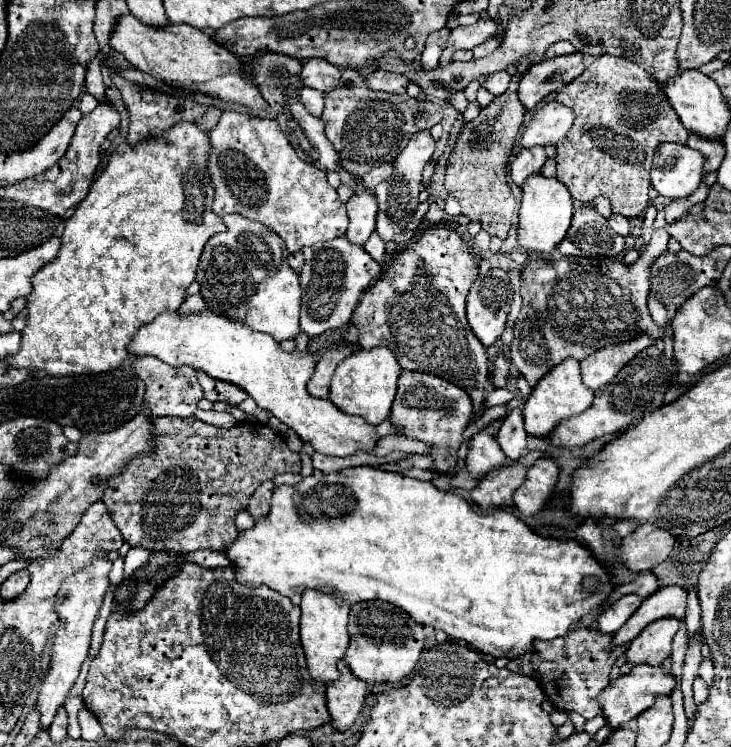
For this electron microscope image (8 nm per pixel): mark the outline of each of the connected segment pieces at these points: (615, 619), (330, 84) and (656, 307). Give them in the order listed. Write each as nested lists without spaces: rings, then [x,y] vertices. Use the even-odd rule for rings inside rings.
[[[625,595],[619,601],[615,601],[601,617],[599,617],[599,631],[601,633],[609,633],[613,635],[615,631],[619,631],[619,627],[637,611],[637,607],[641,605],[641,597],[639,595]]]
[[[313,57],[313,59],[303,59],[303,71],[301,71],[301,81],[303,85],[311,89],[319,89],[321,93],[331,91],[335,85],[339,85],[341,69],[327,63],[325,59]]]
[[[649,297],[649,311],[651,311],[653,321],[655,321],[659,327],[665,327],[665,325],[669,323],[669,313],[667,313],[667,309],[665,309],[657,299],[651,299],[651,297]]]

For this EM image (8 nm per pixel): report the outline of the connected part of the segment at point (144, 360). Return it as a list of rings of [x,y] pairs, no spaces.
[[[145,355],[145,357],[137,357],[133,361],[133,371],[137,373],[137,377],[145,383],[145,399],[143,399],[143,407],[147,407],[155,417],[163,417],[163,415],[171,415],[171,417],[191,417],[197,409],[197,401],[203,397],[203,391],[197,383],[197,375],[195,369],[191,367],[171,367],[167,363],[163,363],[161,359],[153,357],[153,355]]]

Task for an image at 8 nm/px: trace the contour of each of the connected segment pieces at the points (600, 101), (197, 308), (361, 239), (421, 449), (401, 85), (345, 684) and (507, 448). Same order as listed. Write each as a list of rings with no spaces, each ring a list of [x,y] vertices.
[[[601,55],[573,83],[557,93],[557,101],[575,113],[575,123],[567,139],[563,139],[563,143],[557,147],[557,179],[577,201],[593,201],[595,197],[603,195],[611,201],[613,213],[619,213],[627,219],[641,215],[649,205],[649,175],[657,147],[667,141],[685,143],[689,135],[661,85],[639,65],[615,55]]]
[[[197,293],[197,295],[187,297],[187,299],[185,299],[185,303],[179,307],[179,311],[177,311],[177,313],[181,313],[181,315],[201,313],[201,311],[203,311],[203,307],[205,307],[205,301],[203,301],[203,297]]]
[[[359,191],[361,195],[353,195],[347,201],[347,215],[349,215],[349,227],[345,231],[345,237],[353,245],[365,245],[369,235],[375,231],[375,215],[377,215],[377,203],[375,195]]]
[[[387,435],[387,437],[377,441],[377,445],[375,445],[375,449],[371,453],[377,455],[377,457],[383,457],[383,455],[389,455],[391,451],[405,451],[405,453],[425,455],[427,445],[415,443],[415,439],[407,439],[407,437],[401,437],[401,435]]]
[[[381,69],[367,75],[365,81],[367,81],[367,87],[371,87],[373,91],[387,91],[387,93],[399,93],[399,95],[403,95],[409,85],[409,79],[405,75],[381,71]]]
[[[339,661],[339,673],[339,681],[327,685],[327,709],[331,725],[337,731],[347,731],[363,711],[367,685],[361,679],[351,677],[345,661]]]
[[[515,409],[507,415],[507,419],[503,421],[497,433],[497,441],[509,461],[515,463],[521,459],[527,447],[525,439],[527,439],[527,433],[523,431],[523,415],[521,415],[521,409]]]

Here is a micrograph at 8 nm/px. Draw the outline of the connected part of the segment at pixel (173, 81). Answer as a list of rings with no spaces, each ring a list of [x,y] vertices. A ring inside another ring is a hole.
[[[129,13],[117,21],[117,27],[111,35],[111,47],[123,53],[133,67],[153,75],[167,85],[183,89],[185,93],[203,93],[225,103],[237,103],[247,107],[253,115],[269,109],[269,103],[263,99],[259,87],[243,73],[243,63],[239,57],[191,25],[169,23],[155,29]]]

